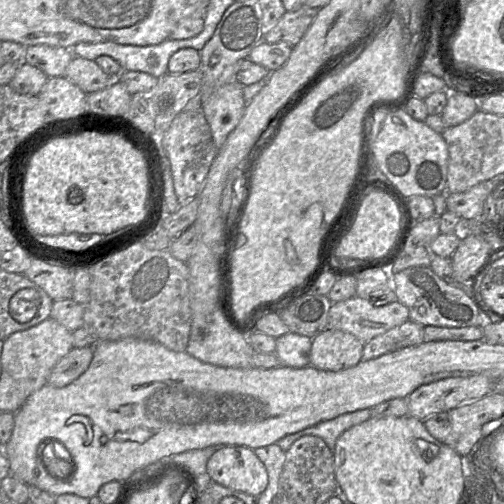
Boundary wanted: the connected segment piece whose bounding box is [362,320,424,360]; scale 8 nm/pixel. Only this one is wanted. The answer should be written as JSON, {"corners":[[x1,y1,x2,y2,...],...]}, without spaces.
{"corners":[[411,320,393,327,364,343,362,360,370,360,385,353,424,342,424,326]]}

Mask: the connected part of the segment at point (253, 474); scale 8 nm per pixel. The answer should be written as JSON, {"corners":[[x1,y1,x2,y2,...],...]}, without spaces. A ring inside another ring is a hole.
{"corners":[[247,446,222,447,209,458,206,470,208,480,254,497,268,485,264,464]]}

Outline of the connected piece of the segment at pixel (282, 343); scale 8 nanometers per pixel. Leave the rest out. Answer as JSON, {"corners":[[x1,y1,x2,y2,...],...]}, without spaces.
{"corners":[[288,332,276,338,275,354,280,360,280,365,302,368,310,365,311,347,311,338]]}

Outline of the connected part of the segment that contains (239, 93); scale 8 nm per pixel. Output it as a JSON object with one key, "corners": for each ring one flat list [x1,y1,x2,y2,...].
{"corners":[[230,82,214,90,203,101,202,111,210,126,217,152,243,115,243,87,237,82]]}

